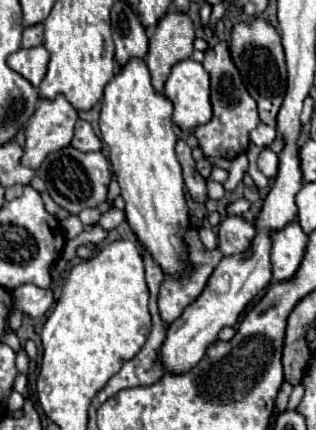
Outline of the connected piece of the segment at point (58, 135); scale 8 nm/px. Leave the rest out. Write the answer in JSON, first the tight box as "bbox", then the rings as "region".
{"bbox":[22,98,78,170],"region":[[[40,98],[26,128],[26,148],[22,162],[38,170],[50,152],[70,144],[76,120],[78,110],[74,110],[66,98],[54,98],[54,102]]]}

